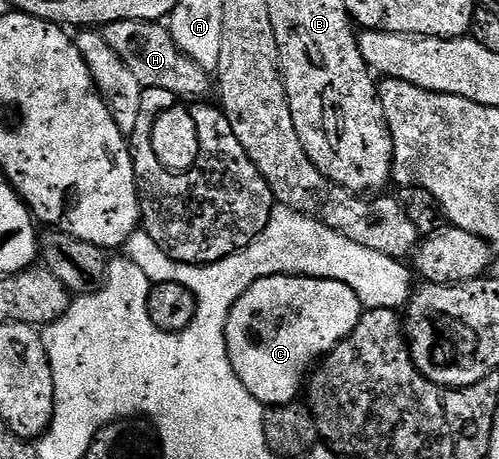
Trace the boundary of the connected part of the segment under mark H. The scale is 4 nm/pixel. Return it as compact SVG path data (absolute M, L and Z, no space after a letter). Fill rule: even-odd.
M114 21L102 29L106 41L120 54L122 61L138 77L141 88L157 87L166 89L176 95L180 101L200 101L209 90L213 90L214 83L209 72L203 71L194 60L186 57L178 49L174 37L169 33L163 22L150 21Z

